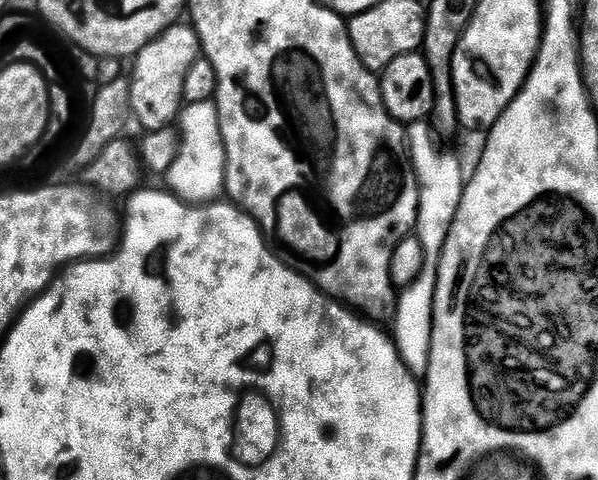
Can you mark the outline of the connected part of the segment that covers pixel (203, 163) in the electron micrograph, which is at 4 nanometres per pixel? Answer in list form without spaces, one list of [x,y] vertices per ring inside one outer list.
[[[210,100],[187,104],[181,112],[181,145],[173,166],[165,174],[170,191],[192,206],[218,201],[227,183],[227,155],[219,129],[219,109]]]

